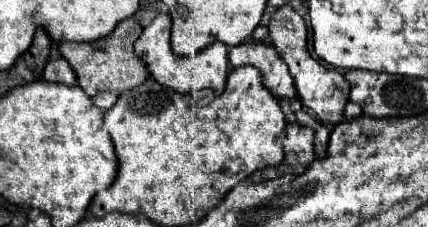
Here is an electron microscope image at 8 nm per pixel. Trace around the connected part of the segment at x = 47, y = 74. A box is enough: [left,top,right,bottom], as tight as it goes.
[43,58,77,86]

